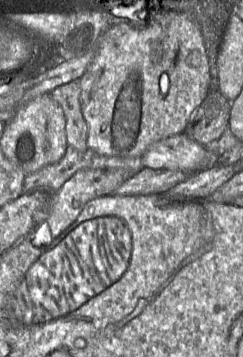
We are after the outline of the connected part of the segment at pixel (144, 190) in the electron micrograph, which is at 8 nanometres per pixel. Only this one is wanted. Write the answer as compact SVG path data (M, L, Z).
M143 168L124 182L113 194L119 196L165 194L193 173L168 169Z

